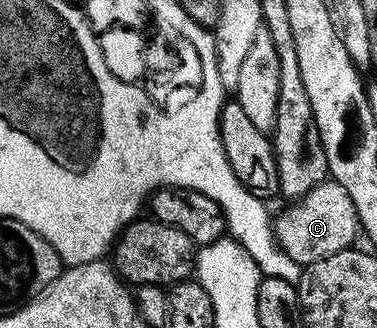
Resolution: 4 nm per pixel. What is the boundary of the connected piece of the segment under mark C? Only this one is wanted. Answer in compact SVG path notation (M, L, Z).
M331 177L314 185L310 193L302 198L289 202L288 208L274 219L274 230L279 247L284 250L290 261L300 264L301 268L309 267L314 261L322 261L322 257L330 257L330 253L347 251L353 246L356 234L361 234L360 218L354 209L354 201L350 201L350 193L342 189Z

